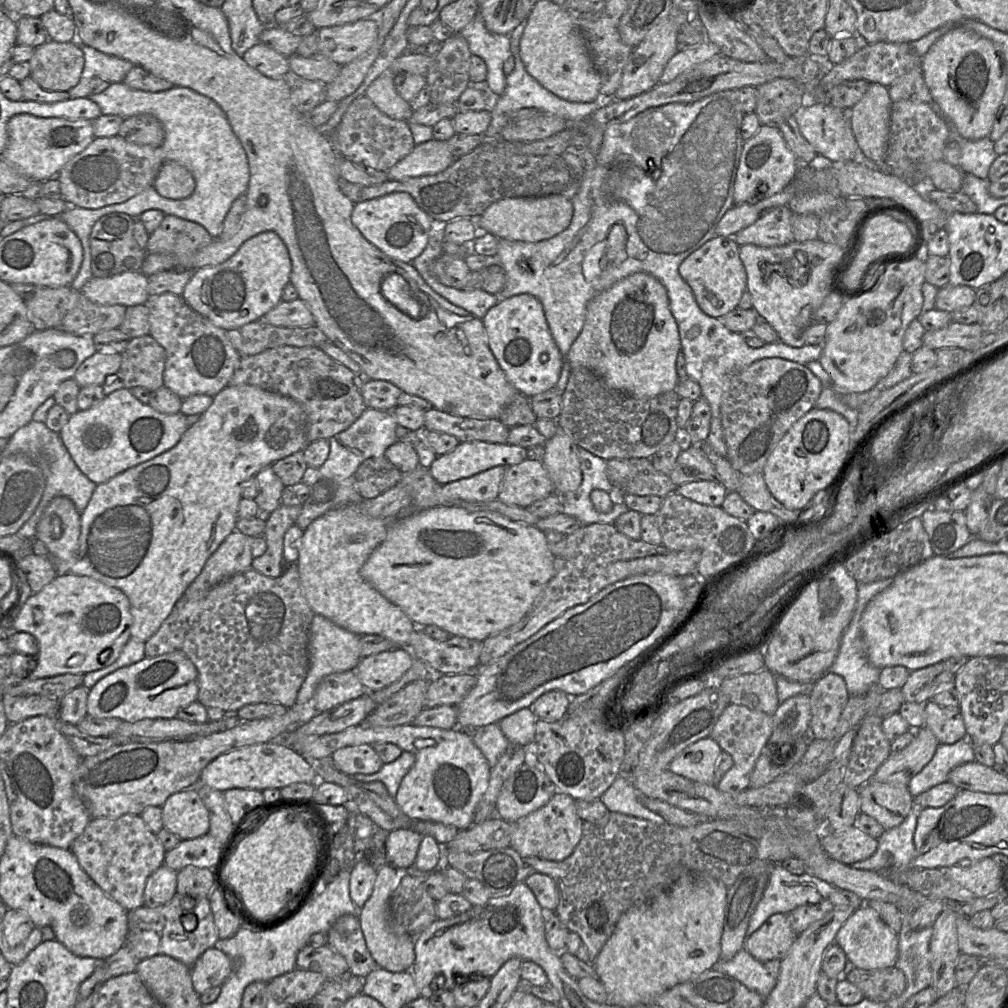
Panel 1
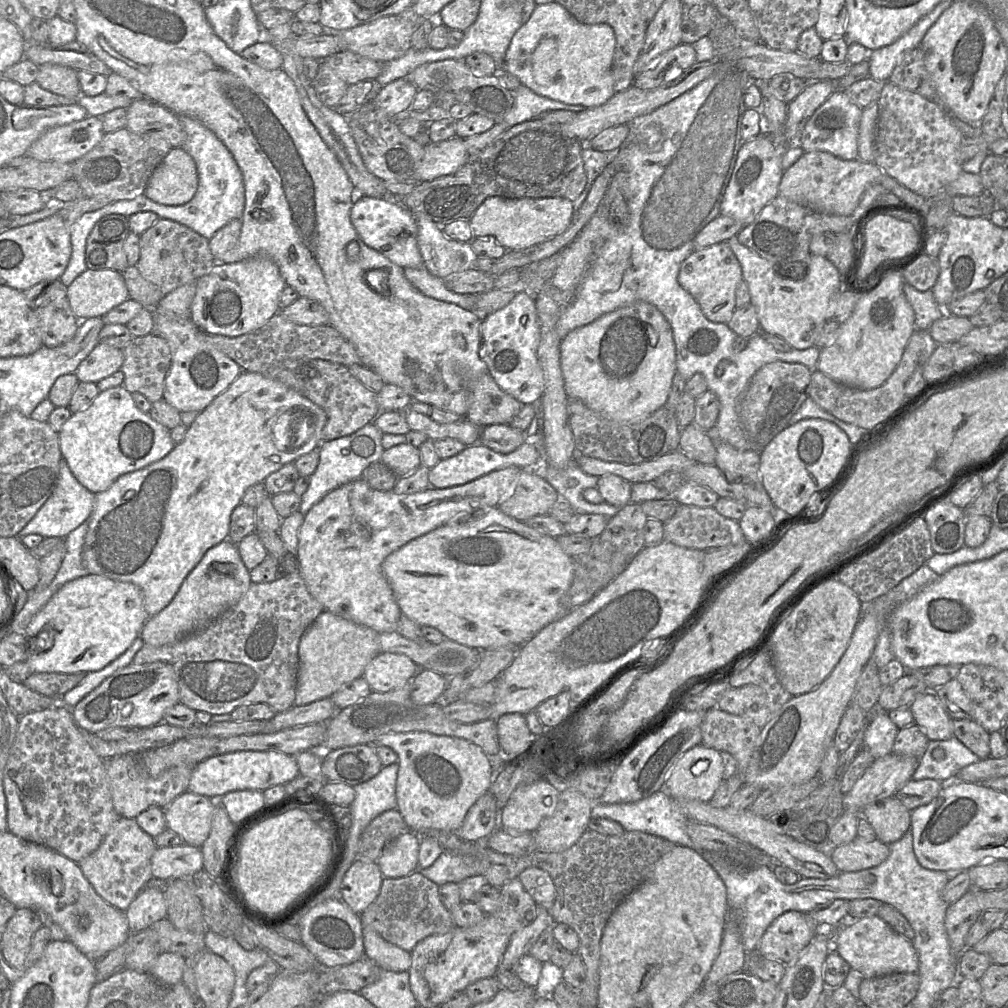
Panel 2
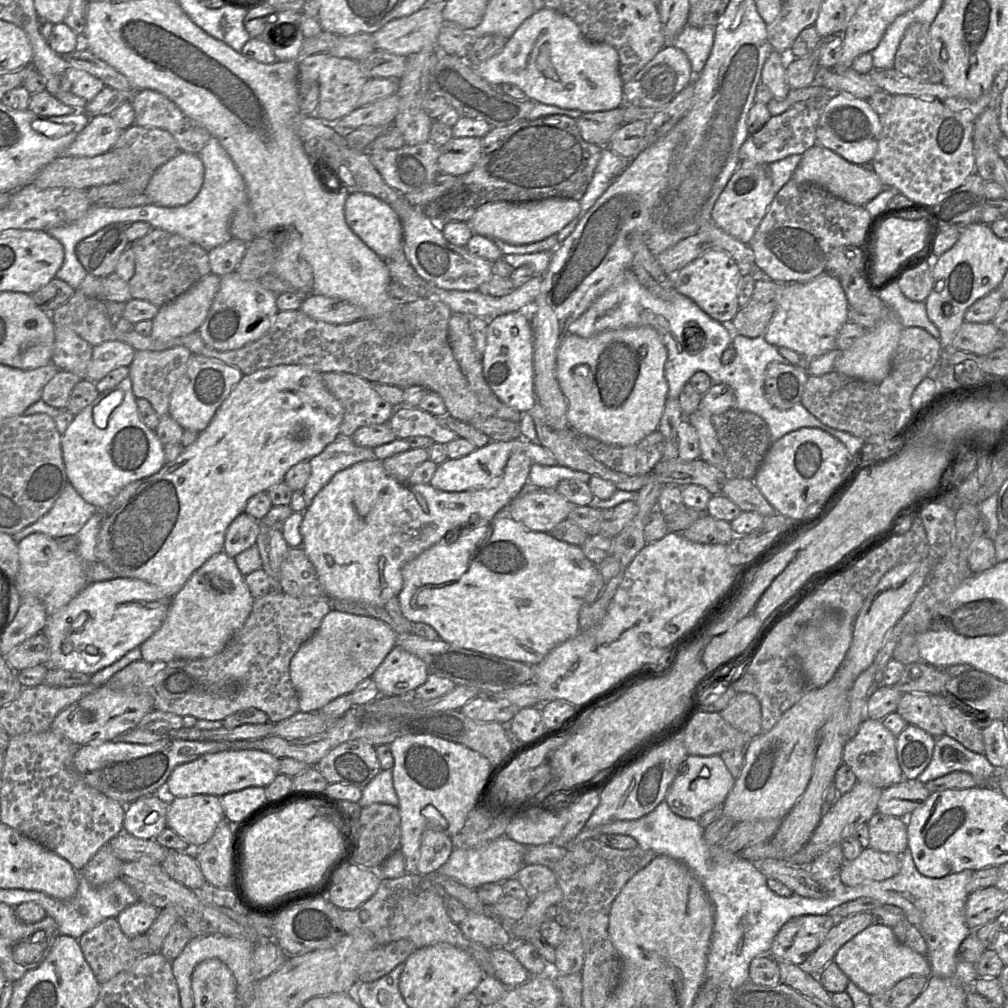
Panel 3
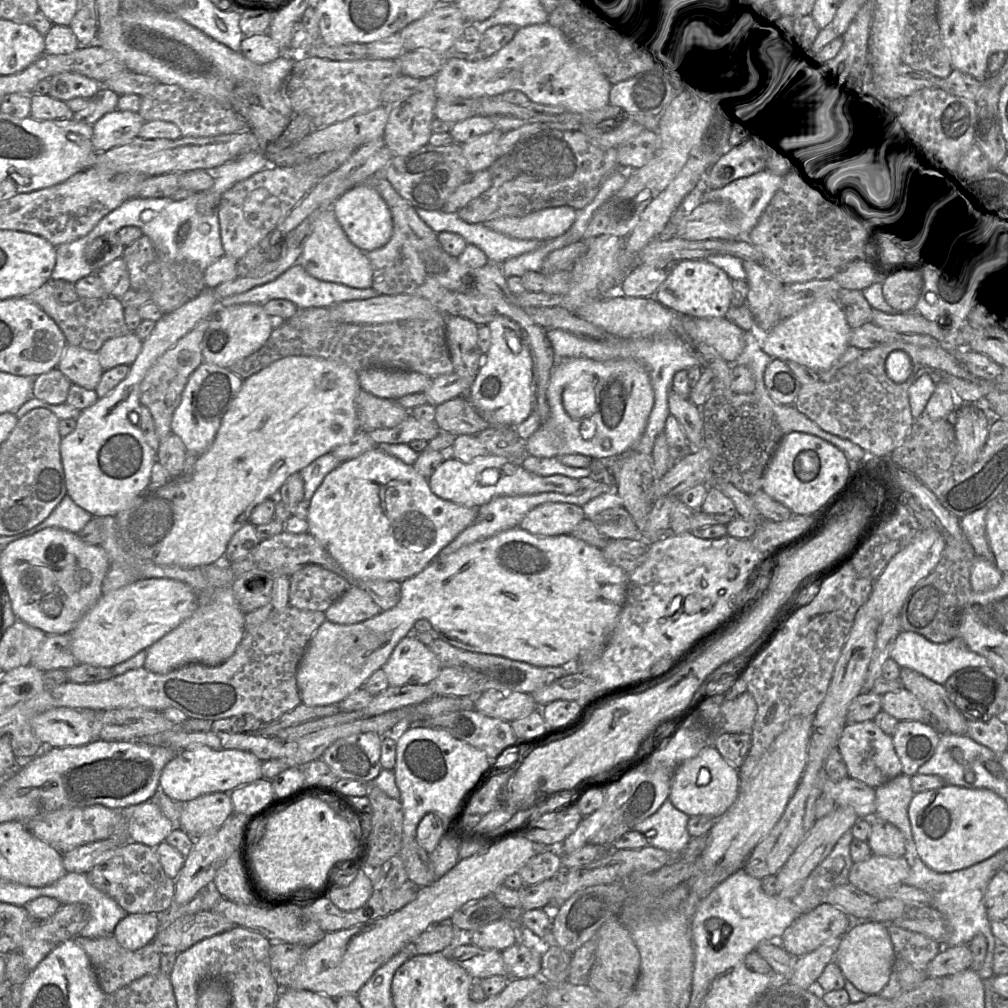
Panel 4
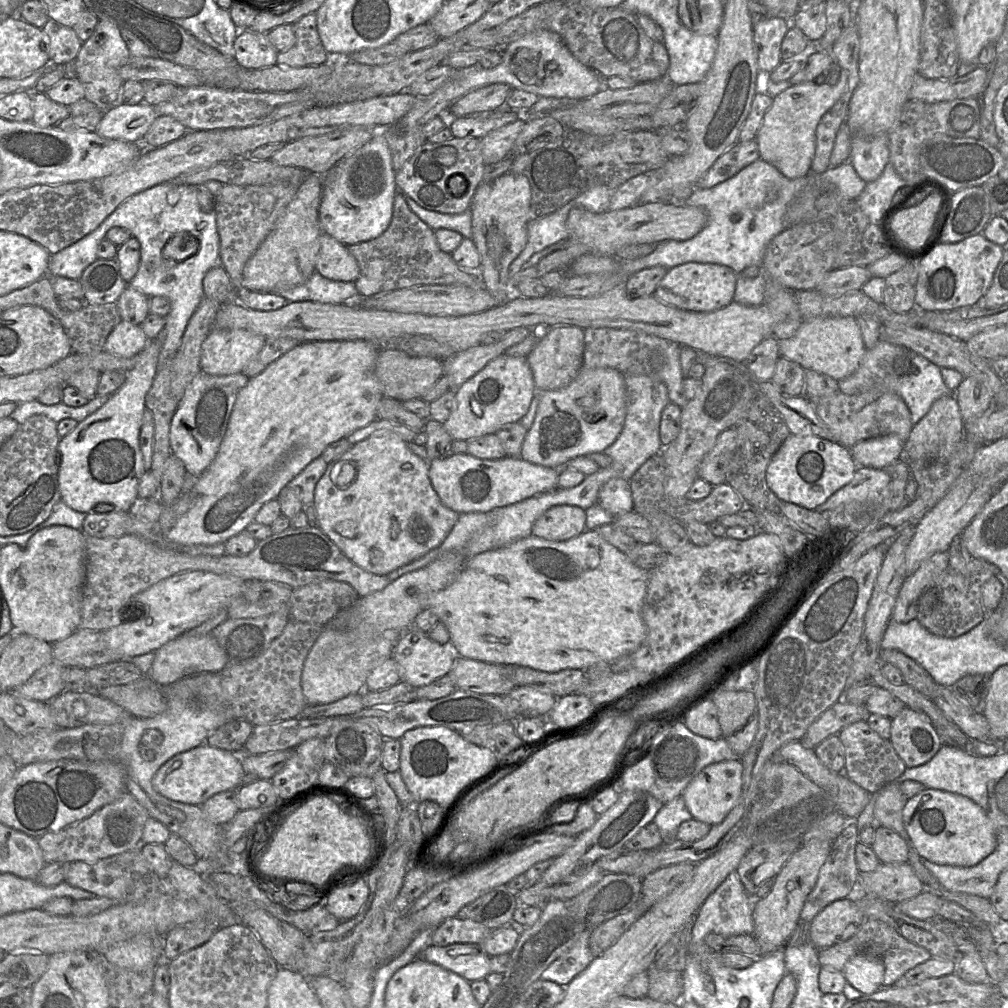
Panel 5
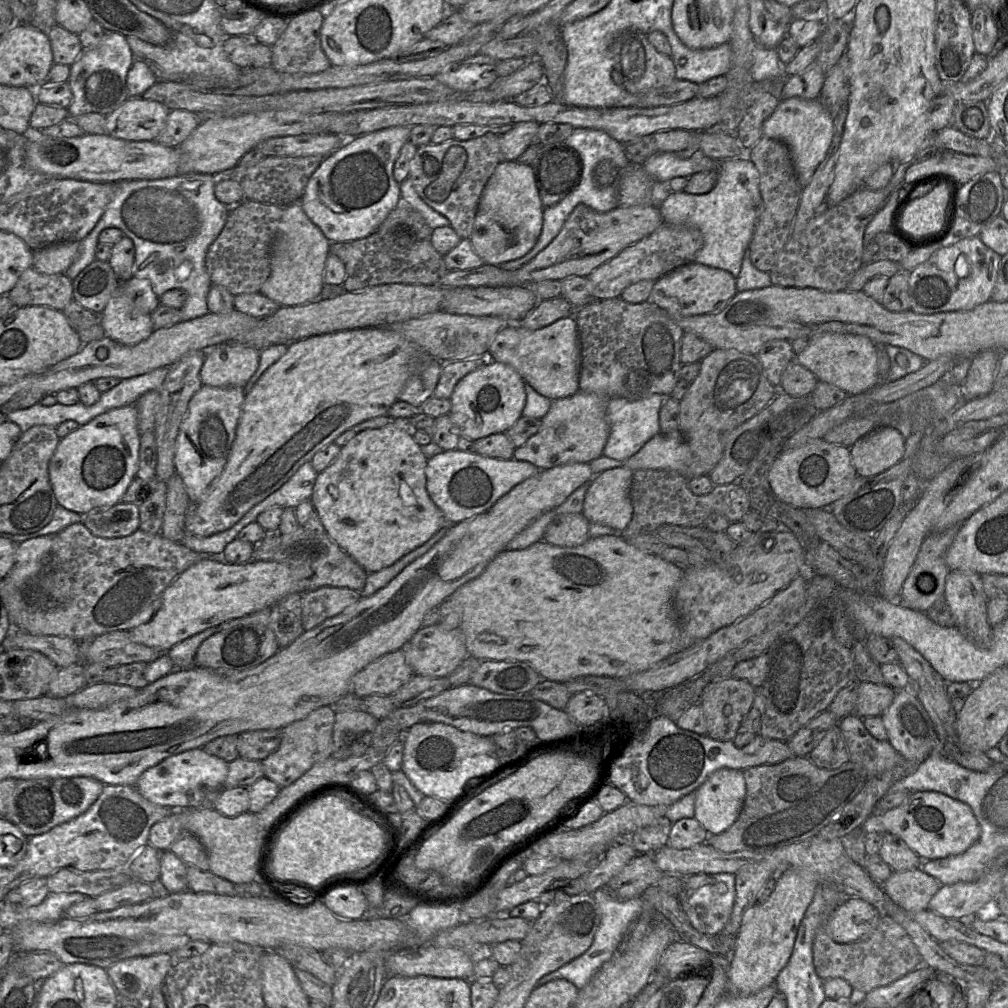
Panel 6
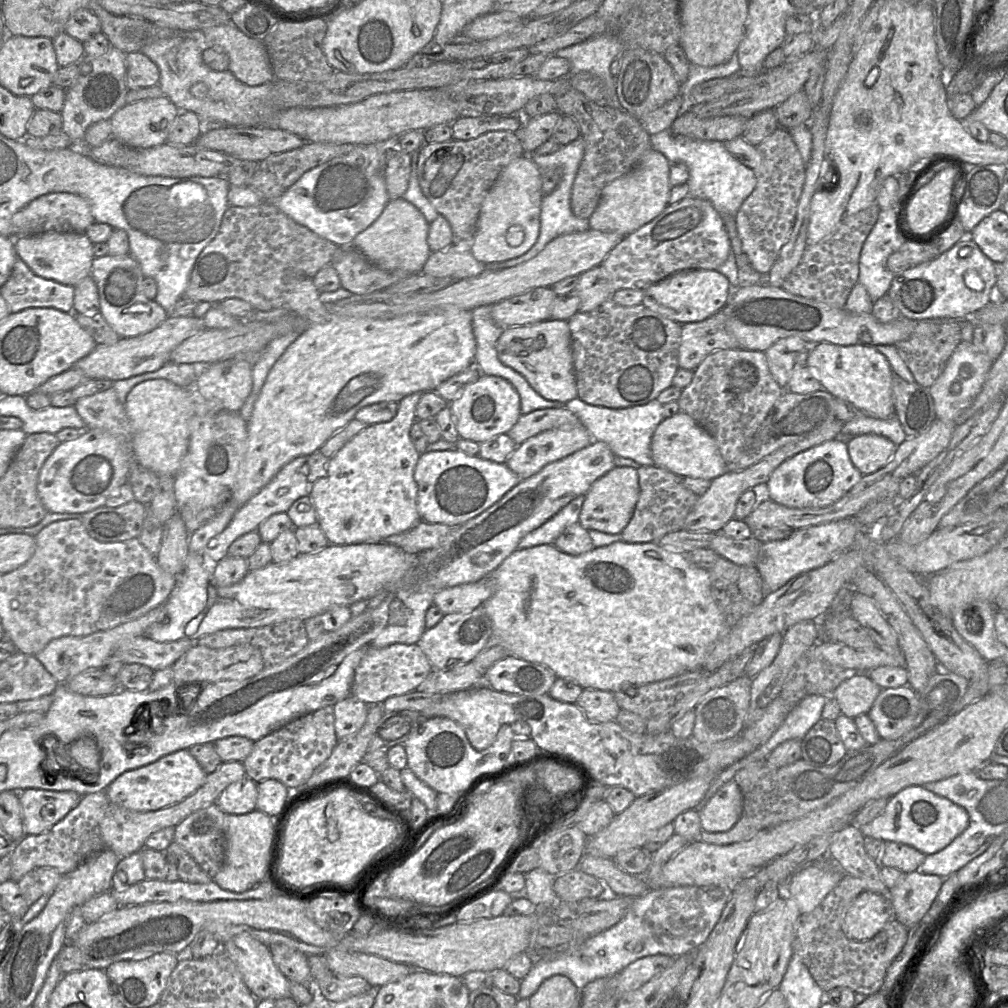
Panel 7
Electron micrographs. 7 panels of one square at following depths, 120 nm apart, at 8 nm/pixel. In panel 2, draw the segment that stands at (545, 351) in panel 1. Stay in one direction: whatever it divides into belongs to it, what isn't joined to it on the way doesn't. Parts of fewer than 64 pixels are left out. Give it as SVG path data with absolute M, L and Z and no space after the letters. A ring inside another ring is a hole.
M520 291L503 308L481 323L482 358L498 386L523 405L537 404L544 390L544 376L537 358L540 327L534 296Z

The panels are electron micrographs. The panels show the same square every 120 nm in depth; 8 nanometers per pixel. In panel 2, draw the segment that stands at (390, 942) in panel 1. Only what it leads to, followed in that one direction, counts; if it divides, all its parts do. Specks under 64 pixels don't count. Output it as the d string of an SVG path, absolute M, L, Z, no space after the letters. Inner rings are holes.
M363 927L365 957L376 963L382 970L392 972L408 971L411 953L384 940L371 927Z

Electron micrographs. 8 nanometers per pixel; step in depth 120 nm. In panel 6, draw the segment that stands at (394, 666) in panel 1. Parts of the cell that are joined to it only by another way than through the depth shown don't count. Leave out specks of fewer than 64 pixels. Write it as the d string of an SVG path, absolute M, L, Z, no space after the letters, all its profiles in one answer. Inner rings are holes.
M438 624L421 627L402 650L415 675L432 678L447 677L469 656L462 631L447 631Z

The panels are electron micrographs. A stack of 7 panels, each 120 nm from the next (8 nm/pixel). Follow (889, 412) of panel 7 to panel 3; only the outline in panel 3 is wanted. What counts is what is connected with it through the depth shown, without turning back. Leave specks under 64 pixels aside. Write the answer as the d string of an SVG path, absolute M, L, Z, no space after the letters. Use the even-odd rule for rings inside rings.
M825 271L806 282L780 282L780 283L785 283L785 288L783 290L782 296L778 301L776 311L763 334L763 337L765 338L766 342L776 347L785 347L791 349L803 356L806 356L807 358L816 358L836 349L837 335L843 324L848 321L848 312L849 312L849 303L846 299L844 290L842 288L839 279L829 275Z

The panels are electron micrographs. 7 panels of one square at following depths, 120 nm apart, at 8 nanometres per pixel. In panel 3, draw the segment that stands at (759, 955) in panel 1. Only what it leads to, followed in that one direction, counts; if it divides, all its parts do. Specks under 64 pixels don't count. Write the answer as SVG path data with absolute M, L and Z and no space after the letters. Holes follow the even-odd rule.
M831 914L795 916L781 927L769 953L774 958L801 965L835 924L836 918Z

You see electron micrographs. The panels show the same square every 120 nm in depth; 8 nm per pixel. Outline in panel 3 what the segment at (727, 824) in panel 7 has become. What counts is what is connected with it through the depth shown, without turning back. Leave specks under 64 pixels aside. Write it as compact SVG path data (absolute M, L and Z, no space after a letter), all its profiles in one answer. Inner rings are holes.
M687 755L668 788L664 801L676 815L697 820L702 814L723 804L733 788L735 778L719 755Z

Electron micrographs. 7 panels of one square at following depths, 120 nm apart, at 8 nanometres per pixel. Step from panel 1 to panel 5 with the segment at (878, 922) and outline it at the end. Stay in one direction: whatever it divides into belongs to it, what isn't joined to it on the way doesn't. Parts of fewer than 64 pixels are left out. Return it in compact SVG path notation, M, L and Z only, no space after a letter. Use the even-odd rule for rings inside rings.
M858 954L847 962L842 973L864 995L873 994L883 987L885 965L877 955Z

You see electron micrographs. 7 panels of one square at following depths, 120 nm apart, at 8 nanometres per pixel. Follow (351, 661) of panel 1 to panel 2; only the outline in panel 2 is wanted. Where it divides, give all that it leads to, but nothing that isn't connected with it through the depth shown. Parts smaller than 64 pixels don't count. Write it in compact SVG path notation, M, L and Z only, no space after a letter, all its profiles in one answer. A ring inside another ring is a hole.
M323 611L302 635L298 646L295 706L305 706L331 697L345 684L363 676L368 663L380 650L379 633Z

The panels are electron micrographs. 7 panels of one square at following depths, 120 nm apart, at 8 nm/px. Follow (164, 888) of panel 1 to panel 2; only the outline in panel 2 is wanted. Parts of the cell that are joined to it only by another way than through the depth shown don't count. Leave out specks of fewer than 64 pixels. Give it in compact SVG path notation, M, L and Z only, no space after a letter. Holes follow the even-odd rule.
M144 887L125 910L131 934L149 928L153 923L166 918L166 914L163 889L154 887Z

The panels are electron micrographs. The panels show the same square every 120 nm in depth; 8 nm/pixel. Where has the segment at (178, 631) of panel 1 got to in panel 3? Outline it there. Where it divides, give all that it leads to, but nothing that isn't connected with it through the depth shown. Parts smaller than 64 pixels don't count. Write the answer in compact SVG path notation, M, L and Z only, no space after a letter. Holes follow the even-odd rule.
M272 591L254 600L246 622L220 653L208 658L177 659L170 662L152 663L141 659L114 674L106 684L114 689L142 689L153 698L155 710L183 717L222 721L239 710L256 708L265 712L269 721L275 724L299 711L298 695L290 678L290 662L331 609L332 600L327 595L293 597L283 591Z

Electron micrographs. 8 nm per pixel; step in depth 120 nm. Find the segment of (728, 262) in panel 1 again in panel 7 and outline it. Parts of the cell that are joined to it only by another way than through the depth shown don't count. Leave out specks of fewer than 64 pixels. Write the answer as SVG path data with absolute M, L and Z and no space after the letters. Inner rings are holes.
M687 270L677 272L644 291L642 305L683 325L701 322L722 310L731 298L733 287L718 270Z

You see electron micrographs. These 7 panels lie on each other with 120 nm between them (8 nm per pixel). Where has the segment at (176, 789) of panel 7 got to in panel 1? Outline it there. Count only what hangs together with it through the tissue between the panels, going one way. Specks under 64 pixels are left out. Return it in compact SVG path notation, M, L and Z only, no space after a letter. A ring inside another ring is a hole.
M269 741L233 749L212 760L201 772L199 784L225 792L233 788L282 789L293 783L317 783L314 764L290 747L278 741Z

